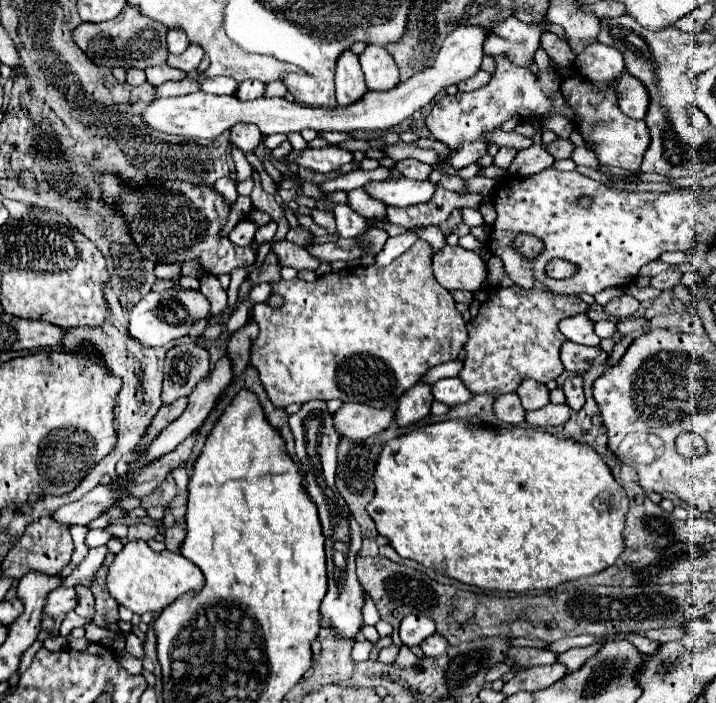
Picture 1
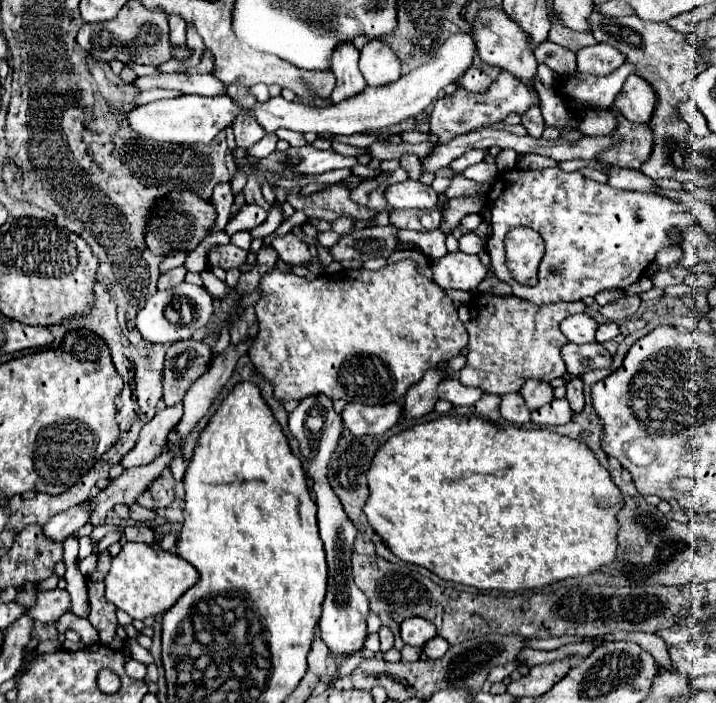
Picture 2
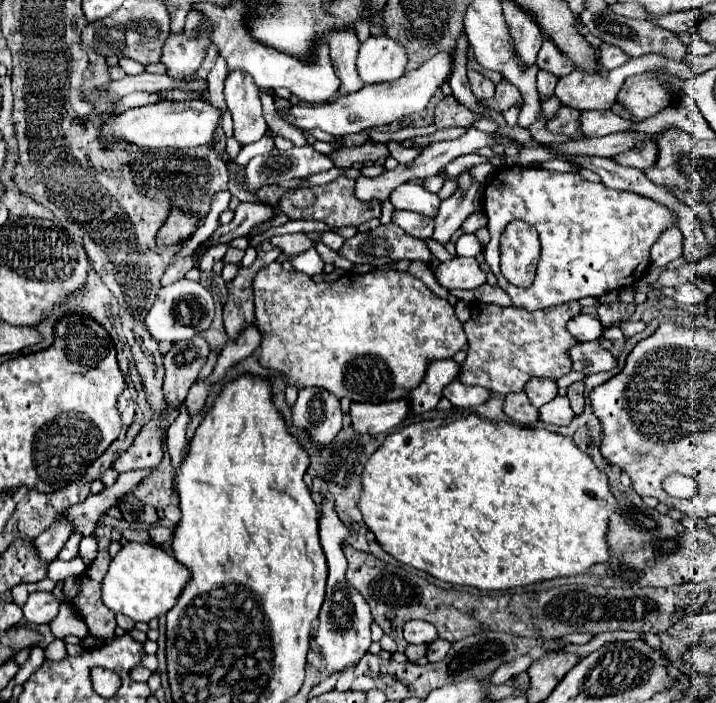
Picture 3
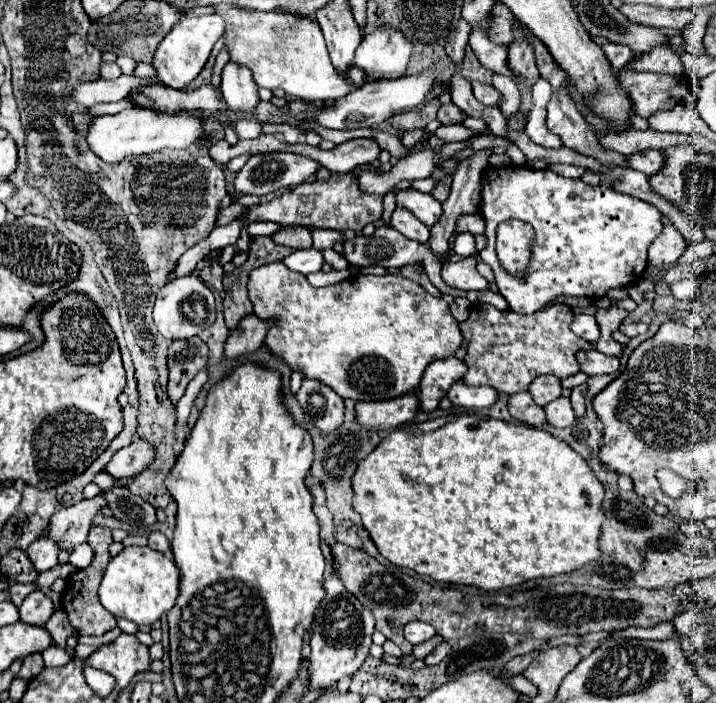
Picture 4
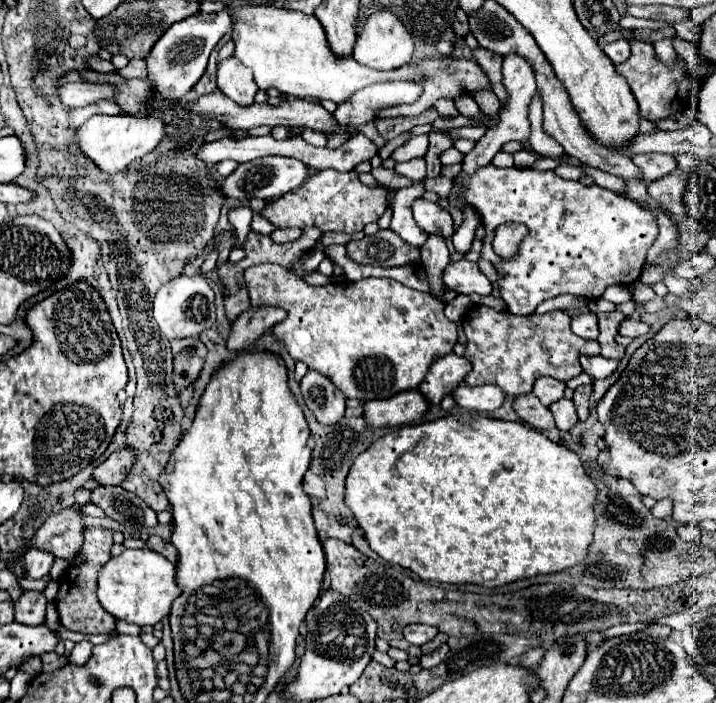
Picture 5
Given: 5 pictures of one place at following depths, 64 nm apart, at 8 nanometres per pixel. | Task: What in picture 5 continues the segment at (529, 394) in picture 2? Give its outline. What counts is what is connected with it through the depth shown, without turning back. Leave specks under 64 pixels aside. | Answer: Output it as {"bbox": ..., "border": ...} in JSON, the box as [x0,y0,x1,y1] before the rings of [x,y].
{"bbox":[532,376,566,406],"border":[[[542,376],[542,378],[536,380],[532,392],[538,396],[538,400],[544,406],[550,406],[550,404],[558,402],[564,396],[564,390],[566,390],[564,382],[556,380],[556,378],[550,378],[550,376]]]}

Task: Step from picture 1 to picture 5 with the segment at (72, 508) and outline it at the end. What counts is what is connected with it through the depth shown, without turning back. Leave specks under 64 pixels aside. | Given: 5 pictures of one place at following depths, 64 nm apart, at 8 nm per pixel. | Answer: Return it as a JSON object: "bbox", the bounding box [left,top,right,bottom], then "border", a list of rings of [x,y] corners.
{"bbox":[24,550,54,580],"border":[[[28,550],[24,554],[24,574],[30,580],[40,580],[48,574],[50,566],[54,562],[54,556],[42,550]]]}

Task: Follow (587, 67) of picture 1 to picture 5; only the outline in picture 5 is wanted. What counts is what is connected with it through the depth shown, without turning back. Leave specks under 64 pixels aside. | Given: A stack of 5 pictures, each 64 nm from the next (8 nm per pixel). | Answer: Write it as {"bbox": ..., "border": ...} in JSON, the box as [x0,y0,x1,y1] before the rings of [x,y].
{"bbox":[602,40,630,64],"border":[[[616,40],[616,42],[610,42],[610,44],[606,44],[602,50],[604,50],[604,54],[606,54],[614,64],[622,64],[622,62],[628,60],[628,56],[630,56],[628,40]]]}

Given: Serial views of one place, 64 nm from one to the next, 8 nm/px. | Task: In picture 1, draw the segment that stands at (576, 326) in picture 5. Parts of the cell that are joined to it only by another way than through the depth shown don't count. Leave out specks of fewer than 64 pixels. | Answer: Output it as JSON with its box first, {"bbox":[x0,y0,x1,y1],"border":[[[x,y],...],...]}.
{"bbox":[560,314,600,346],"border":[[[576,314],[570,318],[564,318],[560,322],[560,332],[576,344],[586,344],[586,346],[598,346],[600,338],[594,334],[594,322],[586,314]]]}

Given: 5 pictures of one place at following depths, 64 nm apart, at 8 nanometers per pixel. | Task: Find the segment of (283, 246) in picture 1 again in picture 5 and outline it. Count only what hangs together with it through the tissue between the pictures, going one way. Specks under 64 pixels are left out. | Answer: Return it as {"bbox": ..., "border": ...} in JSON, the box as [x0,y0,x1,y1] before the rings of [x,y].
{"bbox":[270,228,302,244],"border":[[[282,228],[282,230],[274,230],[270,234],[270,238],[276,242],[276,244],[286,244],[286,242],[294,242],[298,236],[300,236],[302,230],[298,228]]]}

